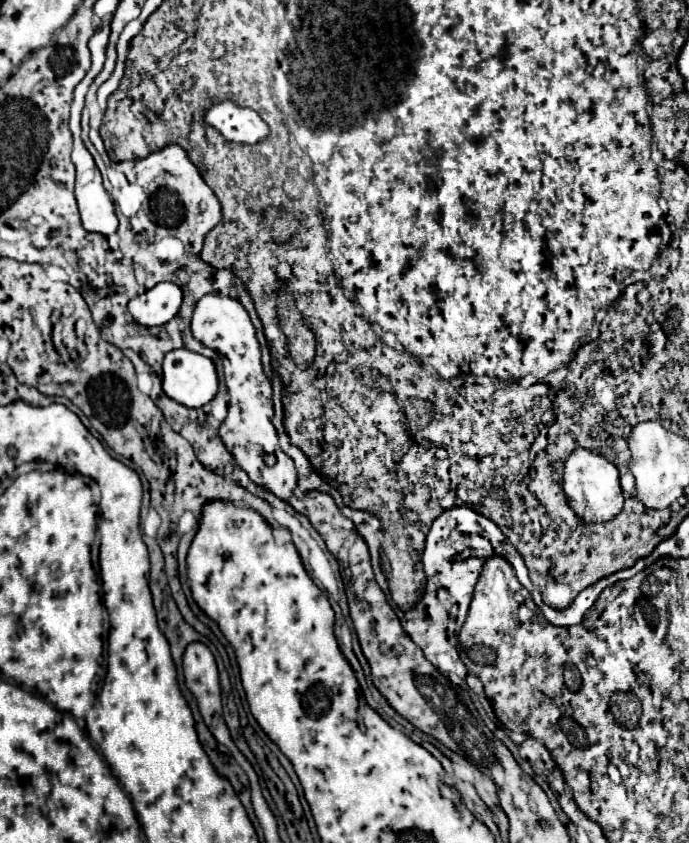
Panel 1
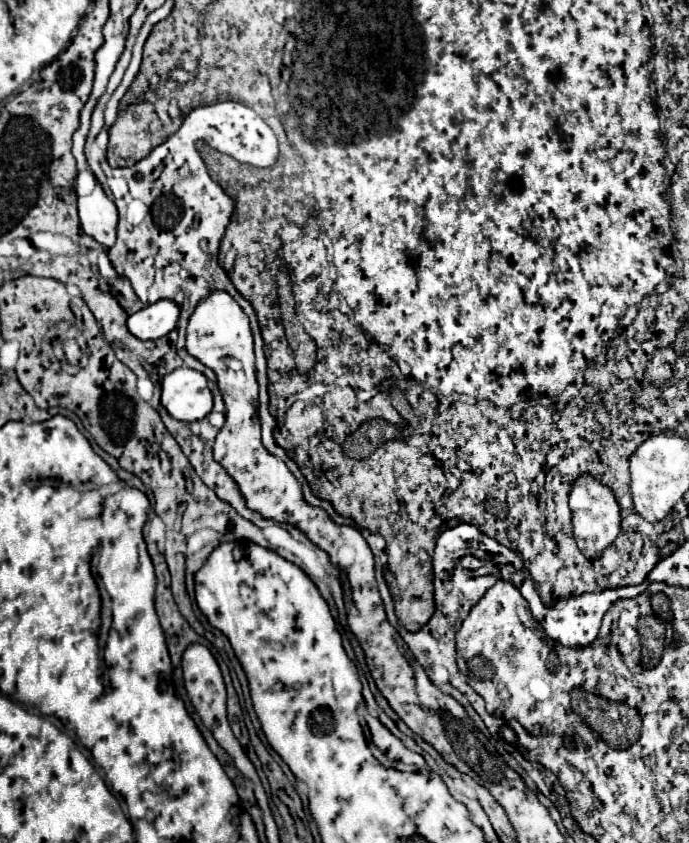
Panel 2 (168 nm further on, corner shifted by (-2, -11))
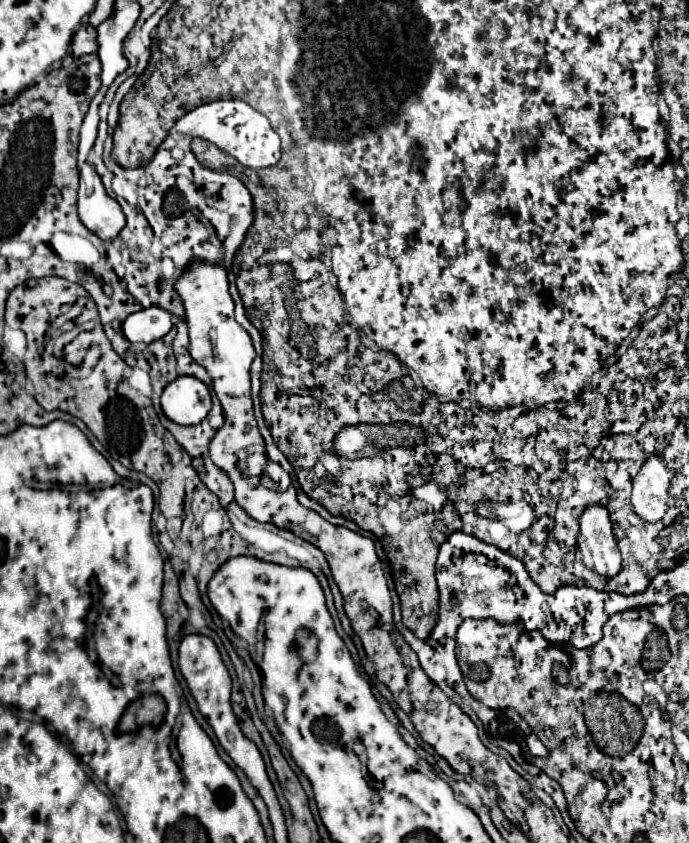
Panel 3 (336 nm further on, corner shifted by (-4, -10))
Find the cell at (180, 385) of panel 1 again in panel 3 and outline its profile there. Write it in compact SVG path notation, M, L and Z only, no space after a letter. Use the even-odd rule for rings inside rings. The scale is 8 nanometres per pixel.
M177 377L161 395L161 409L177 425L199 425L211 411L211 395L195 377Z

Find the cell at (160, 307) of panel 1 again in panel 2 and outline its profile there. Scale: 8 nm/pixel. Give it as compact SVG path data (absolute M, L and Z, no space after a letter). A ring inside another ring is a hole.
M159 300L131 314L127 320L129 332L139 340L157 340L169 334L179 320L179 306L173 300Z

